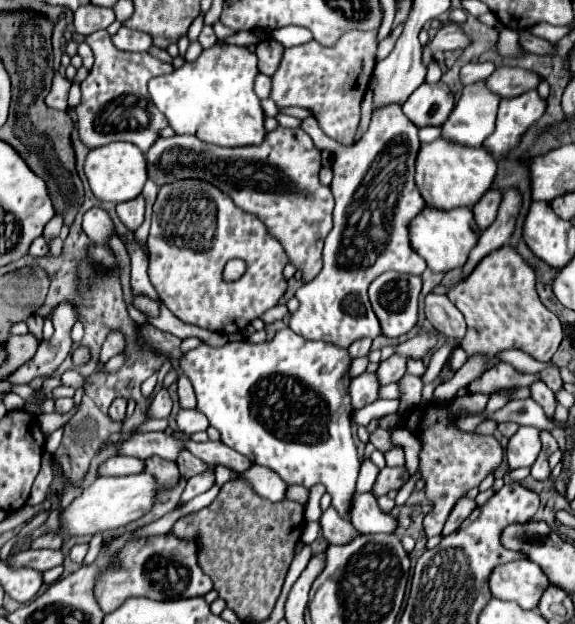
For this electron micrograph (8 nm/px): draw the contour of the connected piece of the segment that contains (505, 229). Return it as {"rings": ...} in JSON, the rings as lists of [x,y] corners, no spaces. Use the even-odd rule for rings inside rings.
{"rings":[[[510,189],[510,191],[506,191],[504,197],[502,197],[502,203],[500,203],[496,221],[494,221],[486,231],[480,233],[480,239],[478,239],[476,247],[470,251],[470,257],[468,257],[466,265],[462,267],[460,281],[466,279],[466,277],[474,271],[474,267],[476,267],[486,255],[490,255],[492,251],[500,249],[502,245],[508,243],[510,233],[514,231],[514,223],[516,223],[518,211],[520,211],[520,195],[518,195],[518,191]]]}

